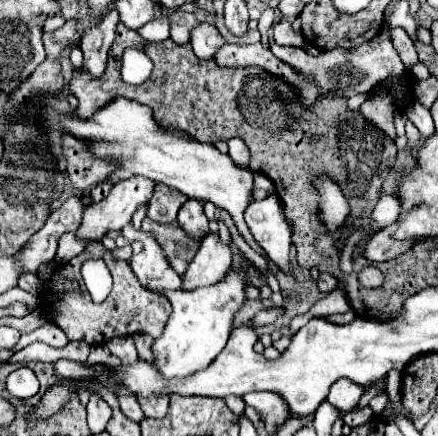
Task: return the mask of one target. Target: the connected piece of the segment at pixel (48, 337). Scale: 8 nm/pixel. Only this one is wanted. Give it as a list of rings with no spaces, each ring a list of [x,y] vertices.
[[[41,326],[41,328],[37,328],[28,334],[23,334],[17,343],[24,348],[31,342],[37,342],[37,340],[43,340],[43,342],[47,342],[49,346],[55,346],[55,348],[63,348],[63,346],[67,346],[69,344],[69,338],[67,336],[63,336],[63,332],[57,328],[57,326]]]

